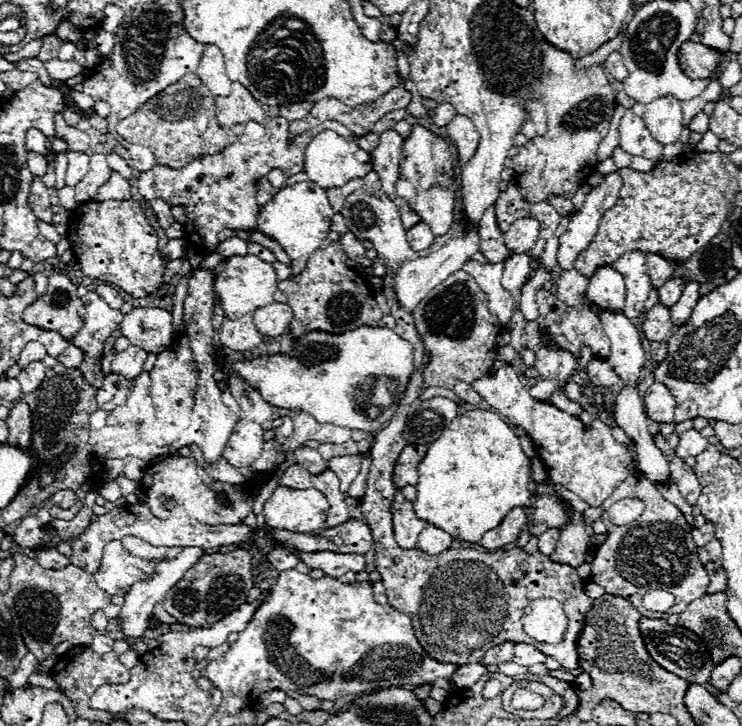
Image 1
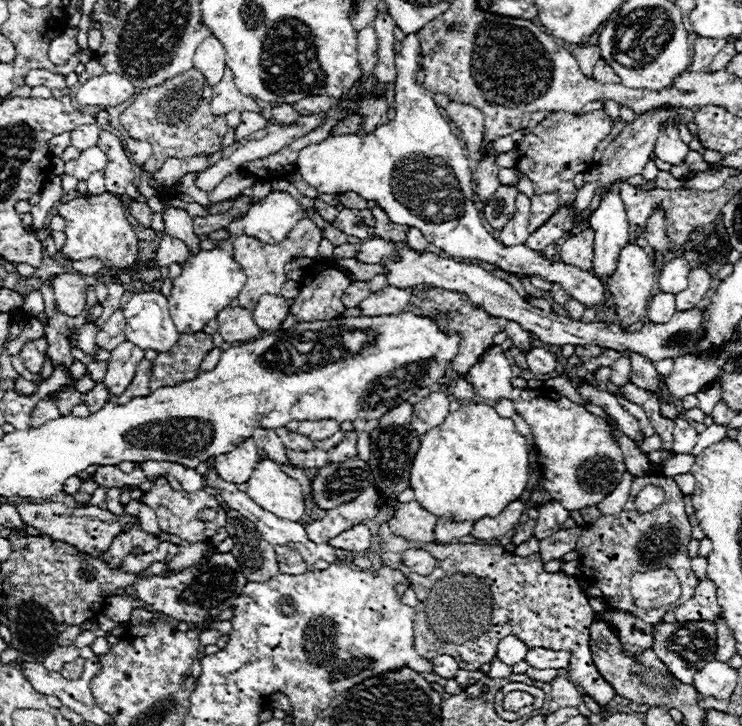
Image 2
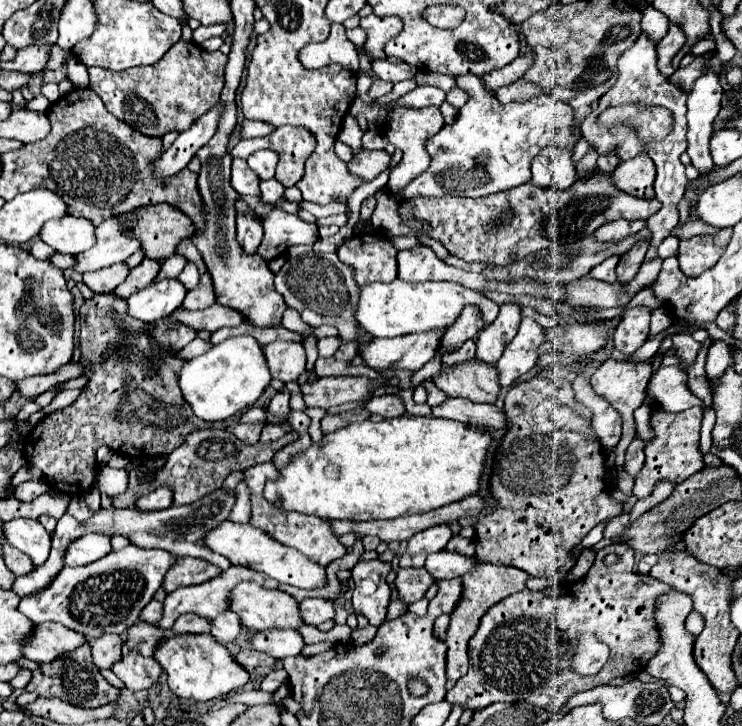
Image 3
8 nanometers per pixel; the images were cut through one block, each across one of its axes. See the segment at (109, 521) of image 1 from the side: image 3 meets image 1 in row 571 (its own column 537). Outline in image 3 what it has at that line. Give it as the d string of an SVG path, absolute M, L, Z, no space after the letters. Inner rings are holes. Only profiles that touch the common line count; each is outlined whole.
M516 80L508 86L502 86L496 90L496 100L500 104L510 104L510 102L520 102L520 100L528 100L532 96L542 94L540 88L536 88L536 84L528 84L528 80Z

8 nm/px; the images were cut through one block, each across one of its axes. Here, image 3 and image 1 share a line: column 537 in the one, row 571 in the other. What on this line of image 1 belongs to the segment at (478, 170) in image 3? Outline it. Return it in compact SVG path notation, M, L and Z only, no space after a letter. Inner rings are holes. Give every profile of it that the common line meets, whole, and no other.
M112 540L104 546L102 564L96 570L94 578L100 590L106 590L110 596L124 596L134 582L152 578L156 564L152 560L142 560L128 554L120 540Z

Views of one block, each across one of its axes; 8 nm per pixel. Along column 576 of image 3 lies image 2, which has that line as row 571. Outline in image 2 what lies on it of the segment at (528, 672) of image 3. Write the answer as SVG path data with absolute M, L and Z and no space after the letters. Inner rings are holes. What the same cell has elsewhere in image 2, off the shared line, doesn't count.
M634 476L630 498L624 504L624 510L620 514L602 515L596 522L588 524L576 544L580 570L588 582L598 586L606 598L612 598L616 610L628 610L632 604L630 596L630 578L636 570L650 570L652 566L672 566L676 570L680 584L682 584L682 596L680 604L684 604L696 588L698 578L690 570L690 558L686 552L688 542L692 540L692 526L688 524L688 514L684 512L684 496L680 488L676 486L674 478L670 476ZM646 484L660 486L666 496L664 504L648 514L638 514L634 508L634 494L644 488Z

